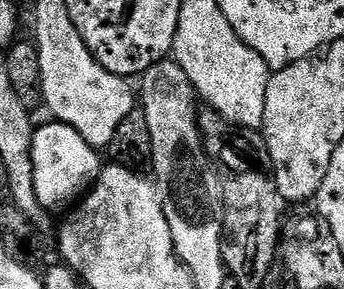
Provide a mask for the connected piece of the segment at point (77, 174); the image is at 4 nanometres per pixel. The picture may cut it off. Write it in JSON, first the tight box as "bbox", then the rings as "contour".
{"bbox":[34,120,103,212],"contour":[[[49,120],[46,126],[38,125],[34,129],[35,190],[39,204],[46,212],[53,212],[60,206],[72,207],[96,183],[103,169],[103,161],[97,154],[100,153],[91,144],[87,144],[87,140],[83,140],[75,128],[62,122]]]}

